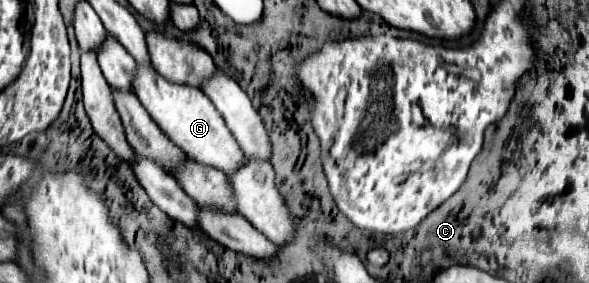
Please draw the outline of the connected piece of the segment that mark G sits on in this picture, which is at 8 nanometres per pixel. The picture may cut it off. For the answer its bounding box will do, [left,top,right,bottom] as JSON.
[134,65,246,177]

